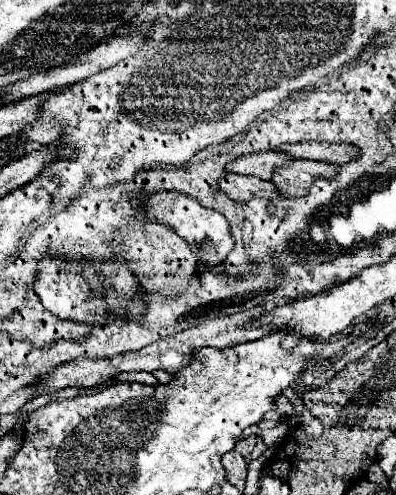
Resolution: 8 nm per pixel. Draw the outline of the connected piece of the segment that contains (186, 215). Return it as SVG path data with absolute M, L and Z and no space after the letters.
M156 193L146 201L148 217L154 217L154 209L158 209L158 221L172 227L192 249L192 253L198 255L198 261L206 267L218 267L224 263L228 253L234 249L234 237L230 233L230 225L224 219L222 213L214 209L202 207L196 199L180 195L180 193Z

